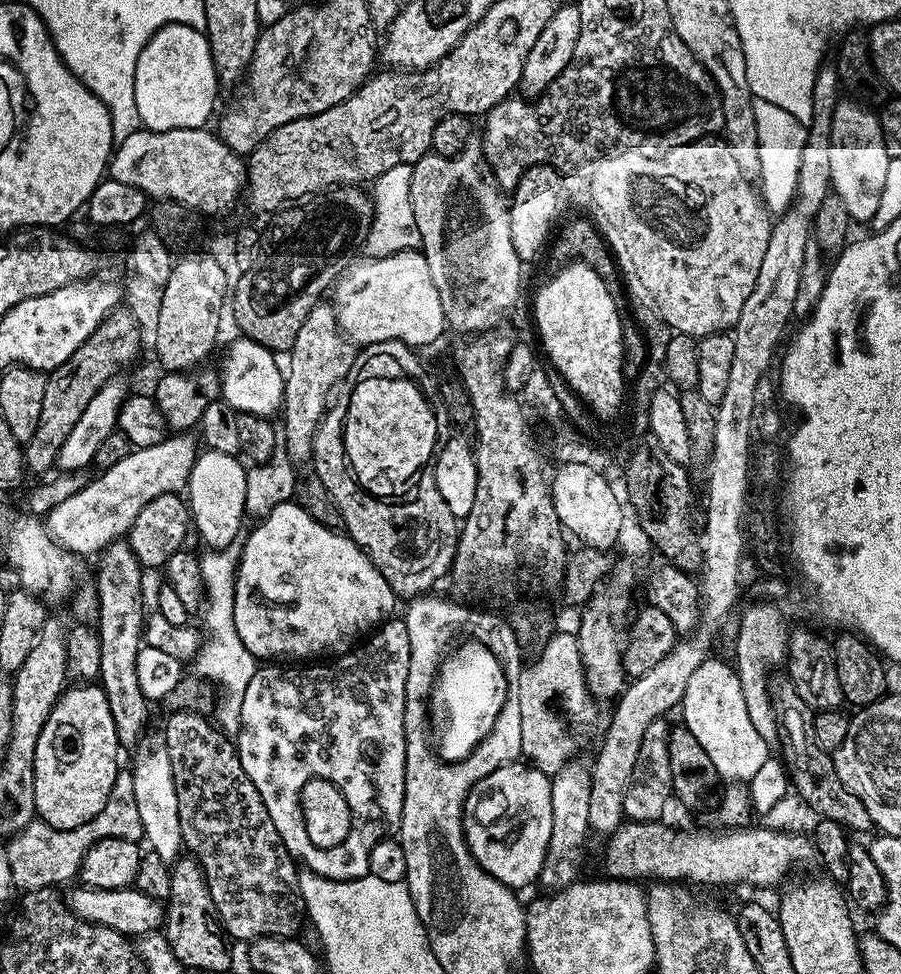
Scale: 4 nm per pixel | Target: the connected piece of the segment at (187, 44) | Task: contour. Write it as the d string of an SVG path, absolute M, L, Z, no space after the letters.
M163 24L146 42L142 54L138 54L138 66L134 70L134 97L137 102L141 125L150 132L203 128L212 116L216 104L218 77L208 49L208 38L203 31L189 30L184 24Z

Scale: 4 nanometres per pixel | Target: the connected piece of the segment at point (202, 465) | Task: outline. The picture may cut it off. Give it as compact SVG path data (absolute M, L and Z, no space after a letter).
M204 450L197 455L194 466L190 470L186 503L190 509L190 520L200 531L202 539L212 550L229 548L237 543L236 535L240 532L240 519L245 519L244 503L246 502L246 468L234 456L221 452Z

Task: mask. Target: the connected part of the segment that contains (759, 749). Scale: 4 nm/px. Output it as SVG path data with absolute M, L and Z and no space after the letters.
M709 656L689 679L680 705L683 725L713 762L717 775L728 782L749 782L770 756L768 744L752 725L735 669Z

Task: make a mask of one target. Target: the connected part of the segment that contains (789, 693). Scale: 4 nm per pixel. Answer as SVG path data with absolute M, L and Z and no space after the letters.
M787 674L777 675L773 675L768 681L769 697L772 699L773 712L778 722L778 748L780 752L784 751L782 761L784 766L790 769L790 784L794 792L802 797L820 818L838 822L844 829L853 833L871 829L873 822L866 806L862 806L858 794L854 794L845 786L842 778L838 778L838 770L834 766L832 756L822 750L822 746L818 746L814 738L812 709L806 706L806 702L802 702L798 690L794 690L794 682Z

